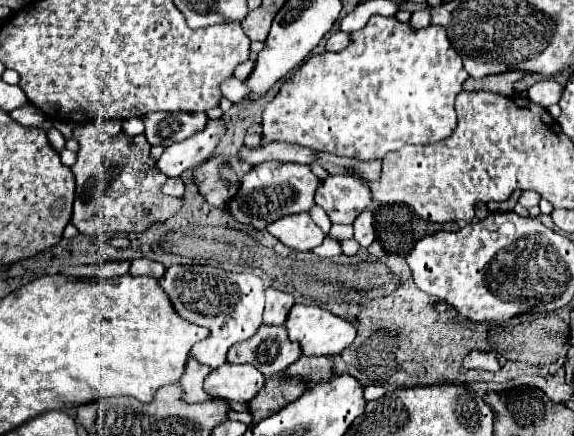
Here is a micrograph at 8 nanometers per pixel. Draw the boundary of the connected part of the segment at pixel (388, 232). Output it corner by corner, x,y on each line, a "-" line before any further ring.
401,205
377,207
373,215
375,215
377,241
387,253
393,255
405,257
405,253
411,251
421,237
437,229
443,229
443,225
429,223
419,215
415,215
409,207
401,207

